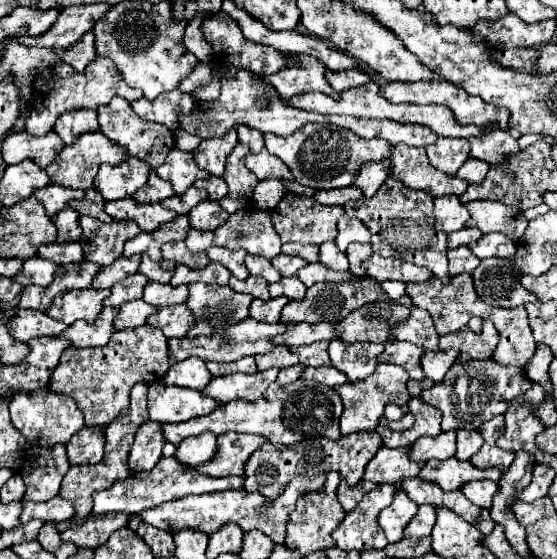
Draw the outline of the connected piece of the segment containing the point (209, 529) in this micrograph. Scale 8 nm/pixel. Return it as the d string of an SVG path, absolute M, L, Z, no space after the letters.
M317 475L317 477L295 477L287 489L281 493L277 501L267 501L261 497L261 493L245 493L245 489L239 491L221 491L221 493L205 493L205 495L189 495L183 499L177 499L167 505L159 505L157 509L147 509L145 513L139 513L139 517L157 527L165 529L169 533L177 533L179 529L191 527L191 529L201 529L205 533L213 533L219 529L219 525L225 523L237 523L243 531L249 529L261 529L271 541L283 543L285 539L285 525L289 519L289 513L295 509L295 503L301 495L311 493L311 491L323 491L327 475Z

